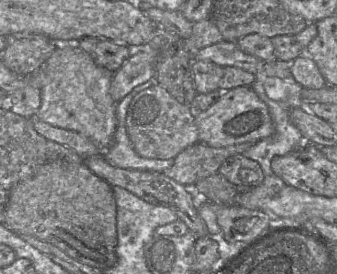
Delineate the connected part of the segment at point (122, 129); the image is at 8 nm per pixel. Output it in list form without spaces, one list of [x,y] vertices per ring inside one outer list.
[[[154,79],[135,87],[128,95],[116,104],[117,127],[112,145],[105,150],[106,161],[112,166],[141,171],[153,171],[163,173],[172,167],[174,159],[148,159],[141,157],[134,150],[126,130],[127,108],[132,99],[144,89],[155,83]]]

